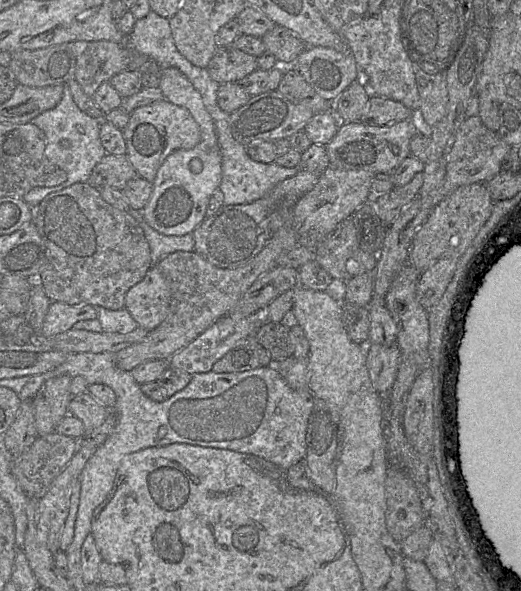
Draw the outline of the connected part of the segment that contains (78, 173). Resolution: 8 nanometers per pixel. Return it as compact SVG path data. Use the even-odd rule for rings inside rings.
M62 84L63 95L60 102L52 109L36 116L31 122L41 129L46 138L44 155L55 166L63 170L67 178L57 186L34 187L22 200L32 208L36 208L49 194L63 190L78 182L88 182L93 168L106 154L100 141L100 122L82 112L74 102L69 86Z

